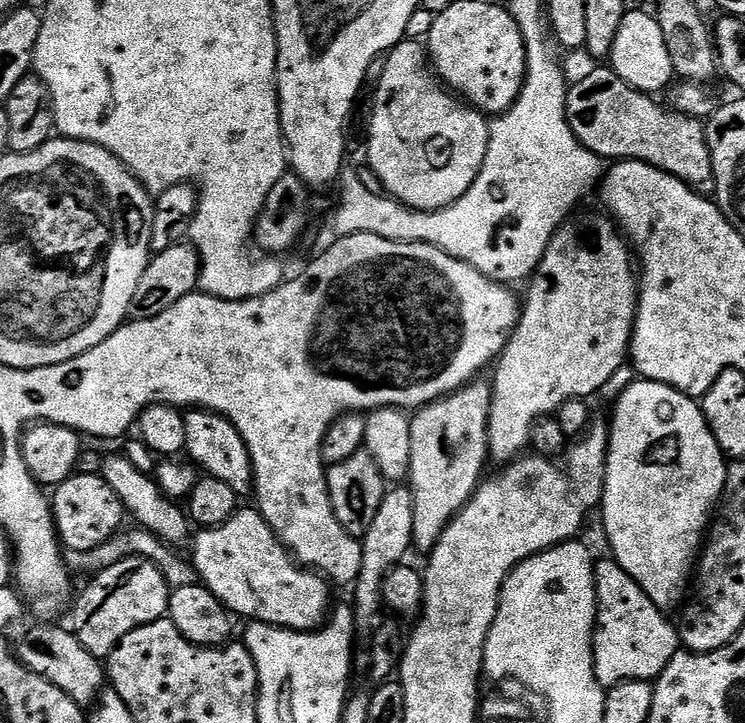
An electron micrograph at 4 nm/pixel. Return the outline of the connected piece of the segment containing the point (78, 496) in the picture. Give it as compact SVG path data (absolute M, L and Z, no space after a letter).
M103 475L72 476L54 489L50 496L52 521L56 523L56 534L61 545L70 551L93 551L112 539L121 531L120 523L126 520L124 504L110 490Z

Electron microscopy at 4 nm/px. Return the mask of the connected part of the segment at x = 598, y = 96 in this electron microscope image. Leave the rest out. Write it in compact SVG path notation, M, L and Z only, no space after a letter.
M596 66L593 72L586 73L577 84L573 83L569 87L566 114L570 122L570 130L574 130L582 146L592 151L593 157L605 156L608 162L640 160L644 164L661 168L663 172L670 173L674 178L683 180L685 186L692 191L711 197L716 190L716 179L705 121L682 114L671 107L663 108L656 100L659 99L653 98L649 93L639 92L638 89L622 82L622 78L618 78L618 74L612 71L611 67Z

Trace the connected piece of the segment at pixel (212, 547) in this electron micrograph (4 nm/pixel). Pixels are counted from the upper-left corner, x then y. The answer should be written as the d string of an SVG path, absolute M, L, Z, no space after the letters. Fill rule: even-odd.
M237 507L226 522L213 528L200 528L197 533L196 541L195 536L191 541L190 561L196 568L199 583L208 588L233 617L245 616L248 622L308 632L318 628L329 615L329 581L319 572L297 563L255 507Z

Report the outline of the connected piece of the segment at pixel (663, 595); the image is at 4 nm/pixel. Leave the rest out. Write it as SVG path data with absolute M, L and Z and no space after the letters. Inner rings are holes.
M637 378L615 399L614 407L616 409L612 412L608 433L608 461L606 462L604 499L602 501L604 532L608 535L609 546L612 547L610 556L622 566L622 570L626 570L626 574L630 574L630 578L634 578L634 582L638 582L638 586L642 586L646 598L650 598L650 602L654 602L654 606L658 606L661 610L669 610L668 608L674 607L676 603L679 605L689 591L690 581L693 579L694 569L698 563L702 545L705 543L706 533L710 528L710 513L719 505L720 495L724 492L729 461L718 446L699 403L693 397L687 396L685 392L679 392L677 388L670 387L669 384L659 384L656 380Z

